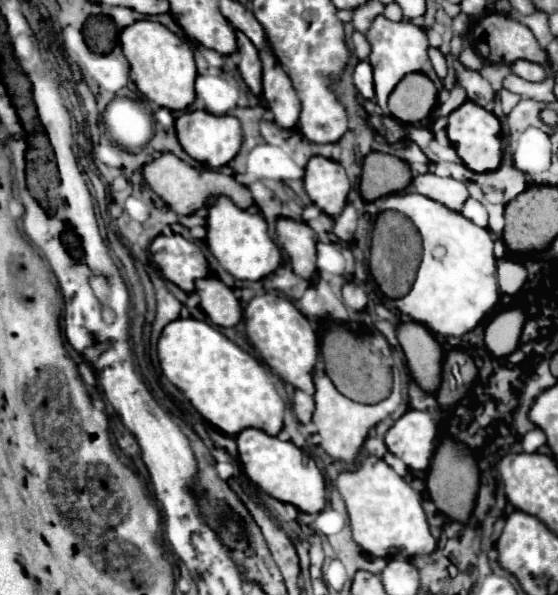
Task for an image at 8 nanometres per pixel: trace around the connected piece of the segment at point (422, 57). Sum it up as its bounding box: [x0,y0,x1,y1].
[364,16,432,114]

